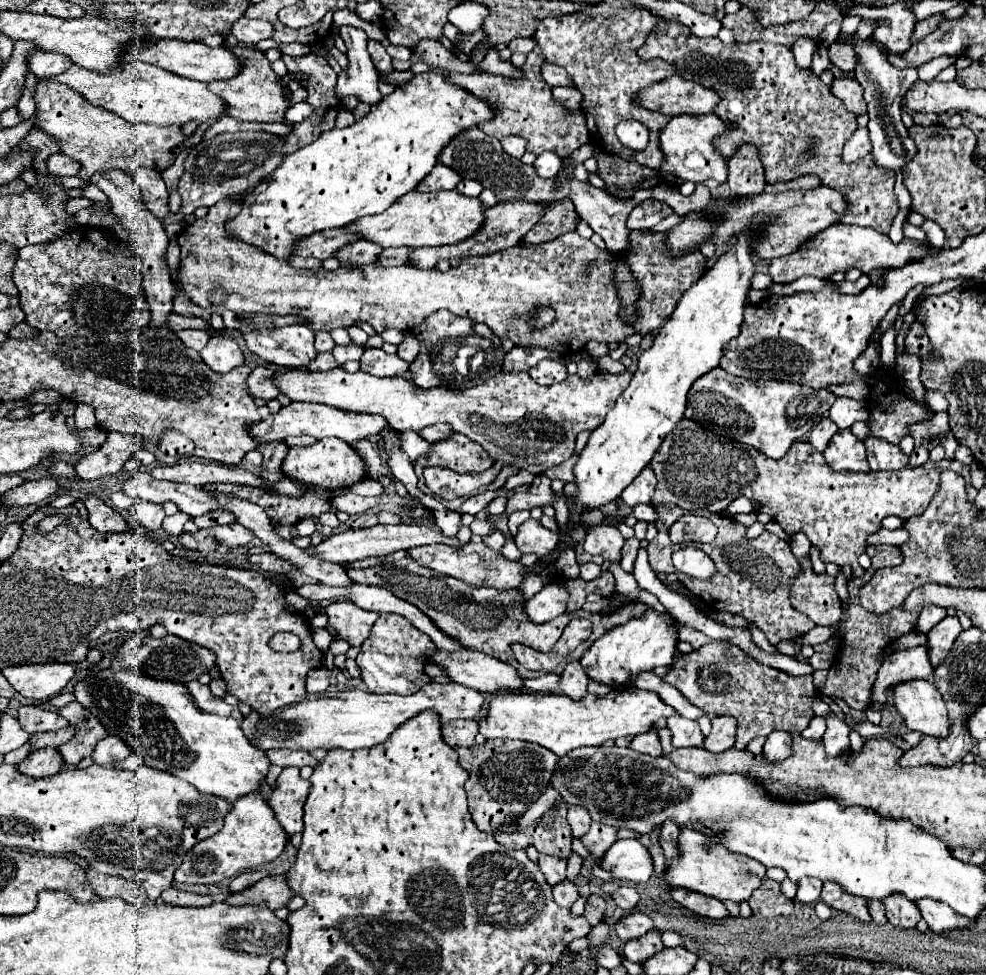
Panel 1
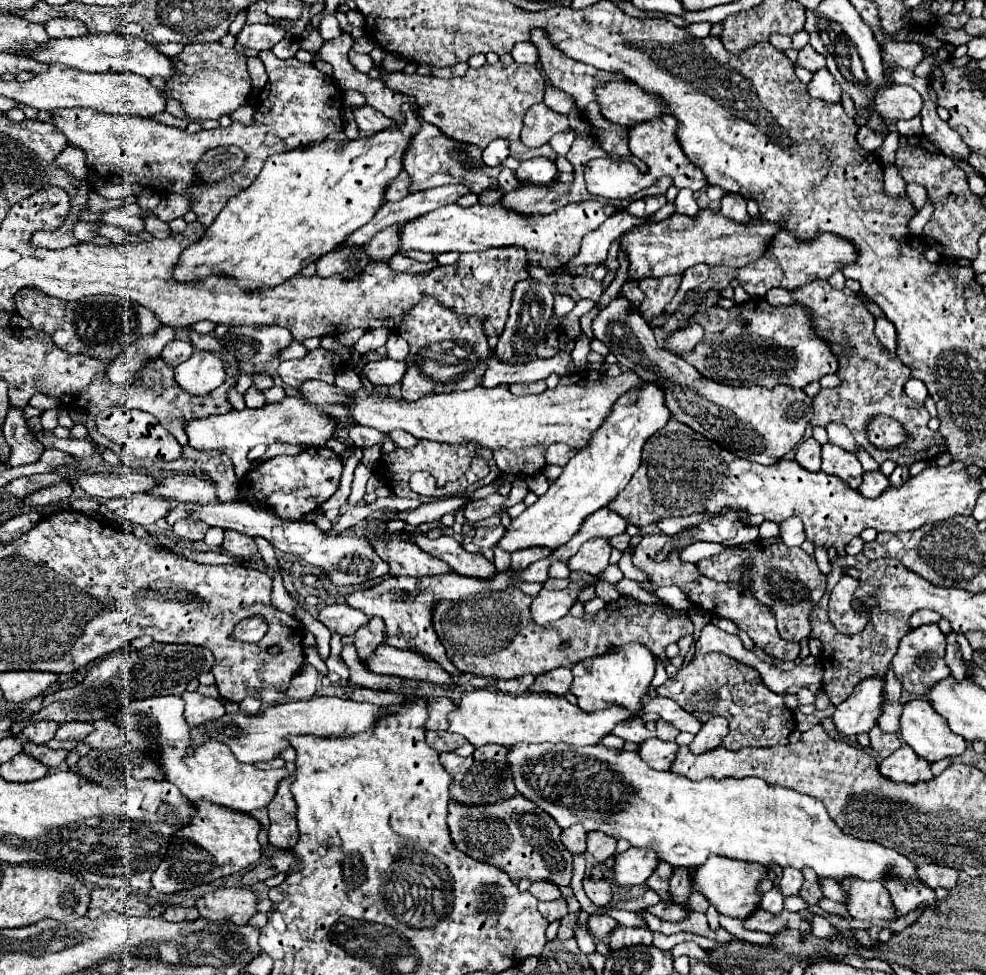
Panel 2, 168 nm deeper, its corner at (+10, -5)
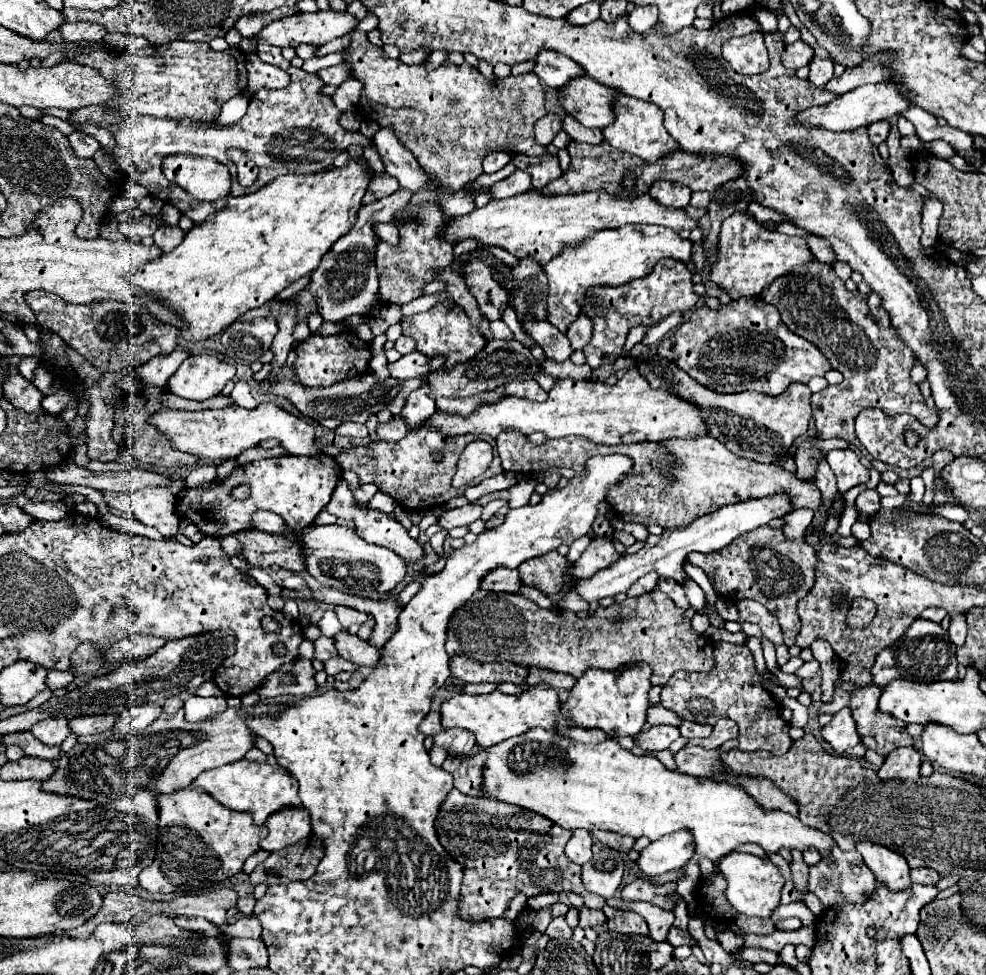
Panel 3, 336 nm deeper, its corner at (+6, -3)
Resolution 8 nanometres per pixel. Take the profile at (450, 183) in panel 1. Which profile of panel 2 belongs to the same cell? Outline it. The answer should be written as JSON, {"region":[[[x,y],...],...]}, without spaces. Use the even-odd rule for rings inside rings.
{"region":[[[402,170],[402,174],[398,174],[398,178],[394,178],[394,182],[390,182],[390,190],[386,190],[386,200],[394,202],[394,200],[402,200],[404,196],[408,196],[408,174]]]}

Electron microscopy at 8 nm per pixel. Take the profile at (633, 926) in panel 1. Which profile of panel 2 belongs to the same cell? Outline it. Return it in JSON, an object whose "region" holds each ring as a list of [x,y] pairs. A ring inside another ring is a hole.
{"region":[[[590,914],[586,924],[596,940],[608,940],[608,934],[618,926],[610,914]]]}

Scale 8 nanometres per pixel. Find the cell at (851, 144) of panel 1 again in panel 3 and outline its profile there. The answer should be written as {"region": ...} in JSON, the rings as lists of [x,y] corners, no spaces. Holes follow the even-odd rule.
{"region":[[[888,122],[870,124],[870,126],[868,126],[868,134],[870,134],[870,142],[878,146],[880,142],[884,142],[884,140],[888,138],[888,134],[890,134],[890,124],[888,124]]]}

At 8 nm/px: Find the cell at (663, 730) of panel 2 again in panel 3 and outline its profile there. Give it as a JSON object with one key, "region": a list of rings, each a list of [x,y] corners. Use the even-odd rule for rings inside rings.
{"region":[[[652,726],[646,732],[640,732],[636,736],[636,742],[644,750],[664,750],[668,748],[676,738],[680,736],[678,726]]]}

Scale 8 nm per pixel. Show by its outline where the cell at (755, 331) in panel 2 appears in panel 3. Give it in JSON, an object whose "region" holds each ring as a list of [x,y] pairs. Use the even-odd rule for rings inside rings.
{"region":[[[740,298],[734,300],[720,310],[712,310],[706,304],[700,308],[694,308],[686,320],[672,330],[664,342],[658,348],[658,354],[668,358],[670,362],[678,364],[682,370],[686,370],[694,380],[702,382],[702,386],[716,390],[716,392],[744,392],[744,390],[756,390],[770,396],[782,394],[792,382],[808,384],[812,376],[824,376],[830,370],[830,362],[826,356],[810,344],[806,338],[796,336],[786,328],[786,324],[780,318],[780,312],[776,306],[766,304],[762,298]]]}

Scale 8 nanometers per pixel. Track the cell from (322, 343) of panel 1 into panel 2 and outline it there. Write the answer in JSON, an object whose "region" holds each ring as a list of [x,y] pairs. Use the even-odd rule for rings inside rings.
{"region":[[[290,342],[290,346],[286,350],[282,350],[282,354],[278,354],[278,360],[292,360],[292,358],[302,358],[308,350],[300,344],[300,342]]]}

